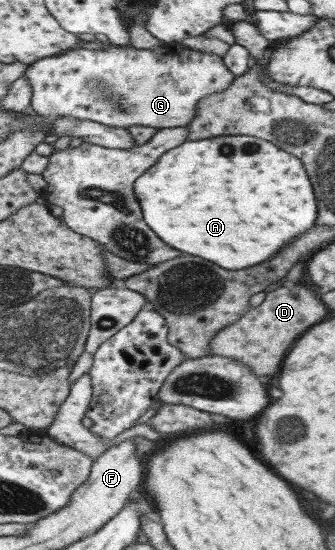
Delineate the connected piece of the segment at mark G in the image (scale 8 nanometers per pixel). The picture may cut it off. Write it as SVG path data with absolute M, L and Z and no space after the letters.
M178 42L163 43L152 49L109 46L103 50L89 50L75 47L63 54L36 60L26 67L22 75L31 87L29 107L36 114L67 116L117 128L143 125L158 130L185 127L195 114L197 101L223 91L235 78L231 71L227 71L219 55L192 51Z

